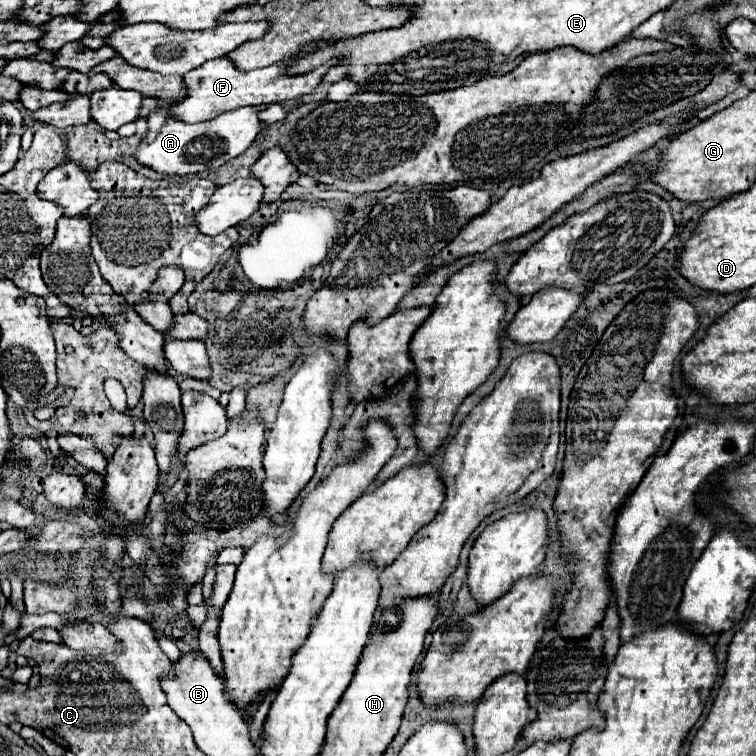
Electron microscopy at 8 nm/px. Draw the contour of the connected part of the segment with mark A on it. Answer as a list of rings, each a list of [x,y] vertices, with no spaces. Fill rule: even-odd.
[[[173,103],[157,107],[153,113],[149,113],[147,135],[141,139],[135,151],[135,159],[139,165],[145,165],[167,177],[185,177],[213,171],[225,161],[241,155],[263,129],[253,107],[241,107],[203,123],[181,123],[169,115],[171,105]]]

